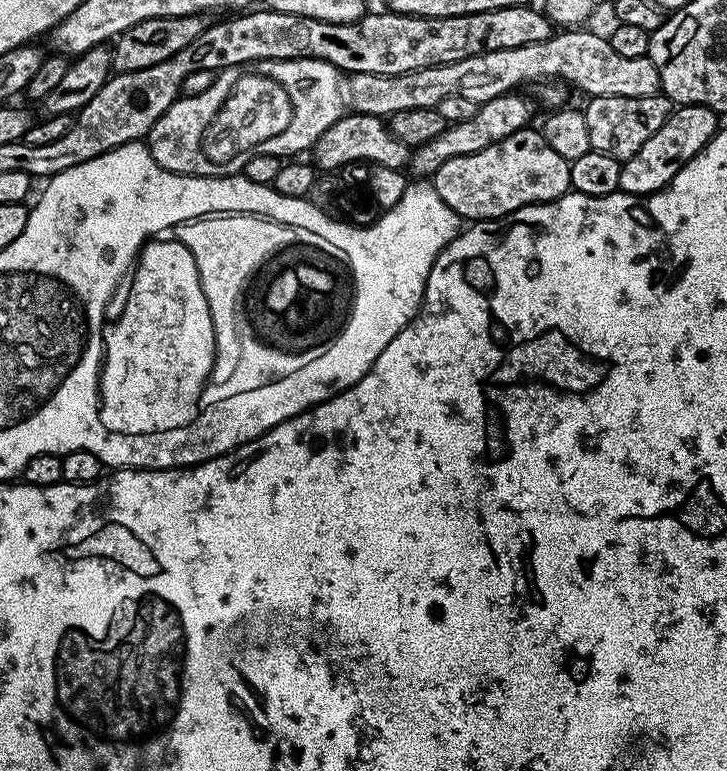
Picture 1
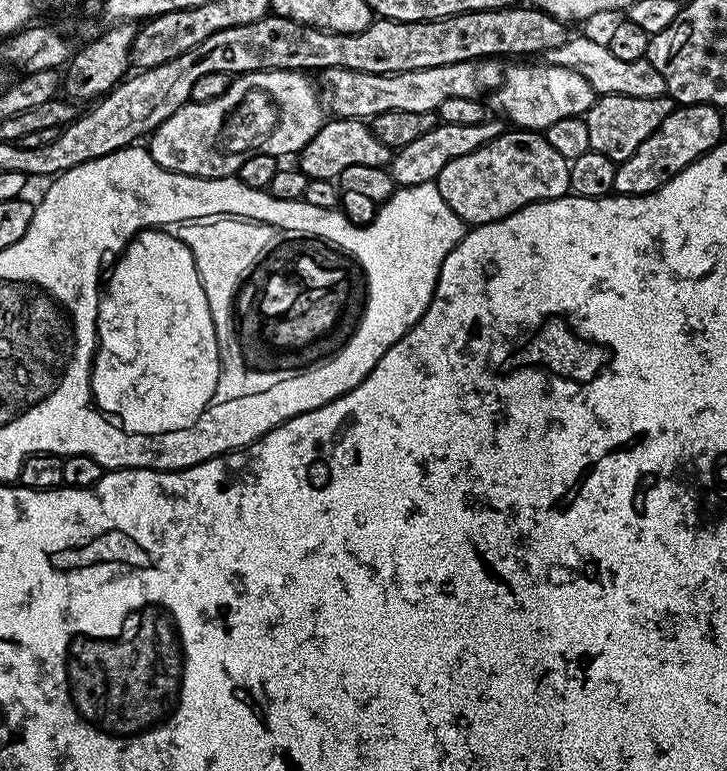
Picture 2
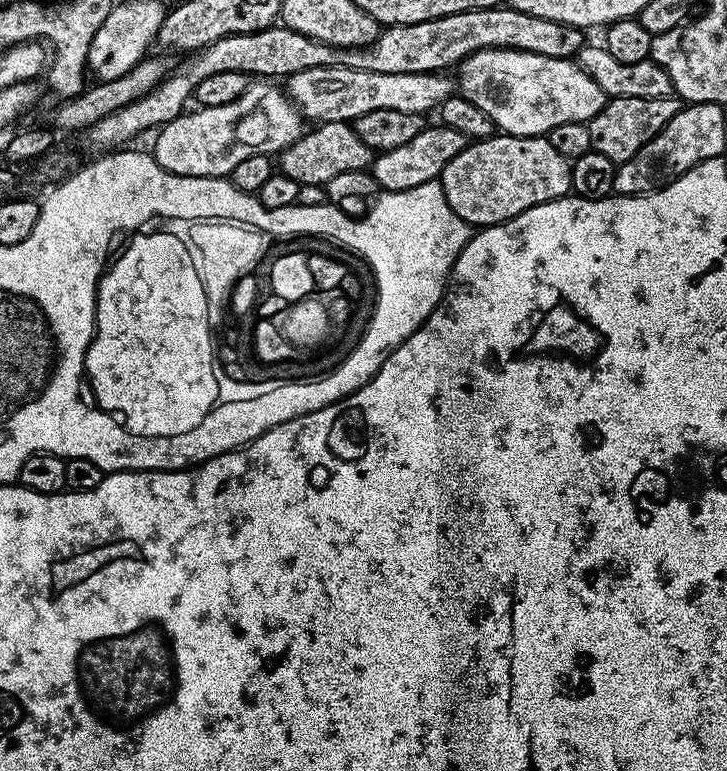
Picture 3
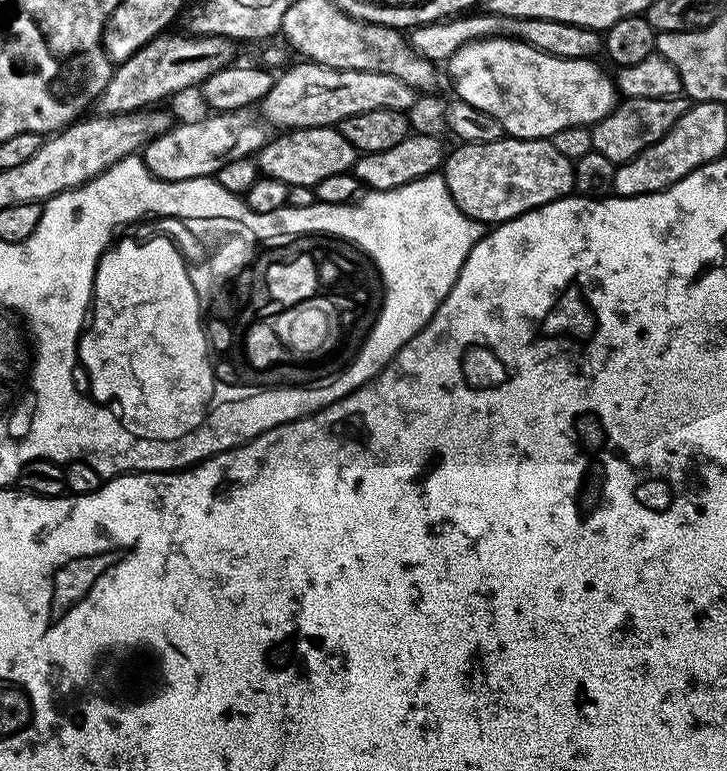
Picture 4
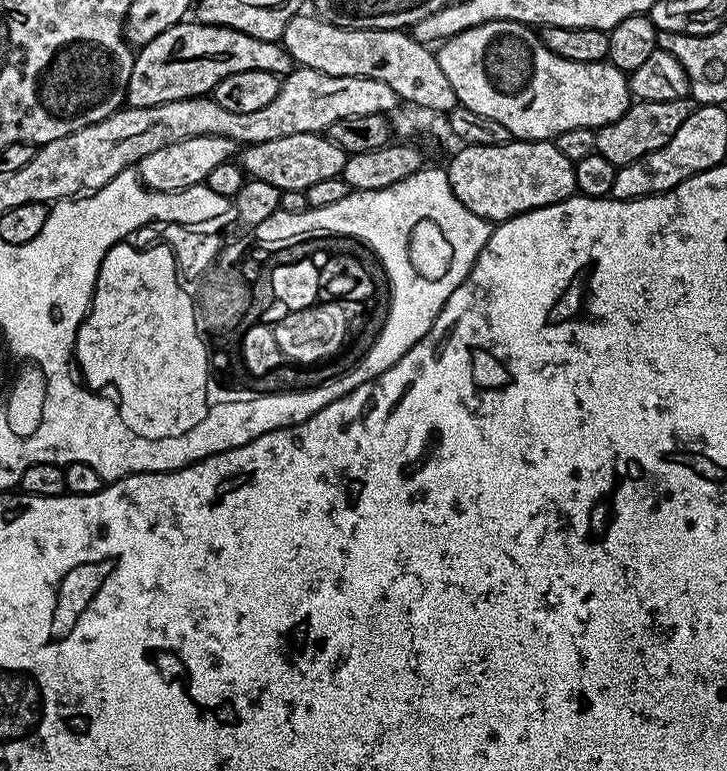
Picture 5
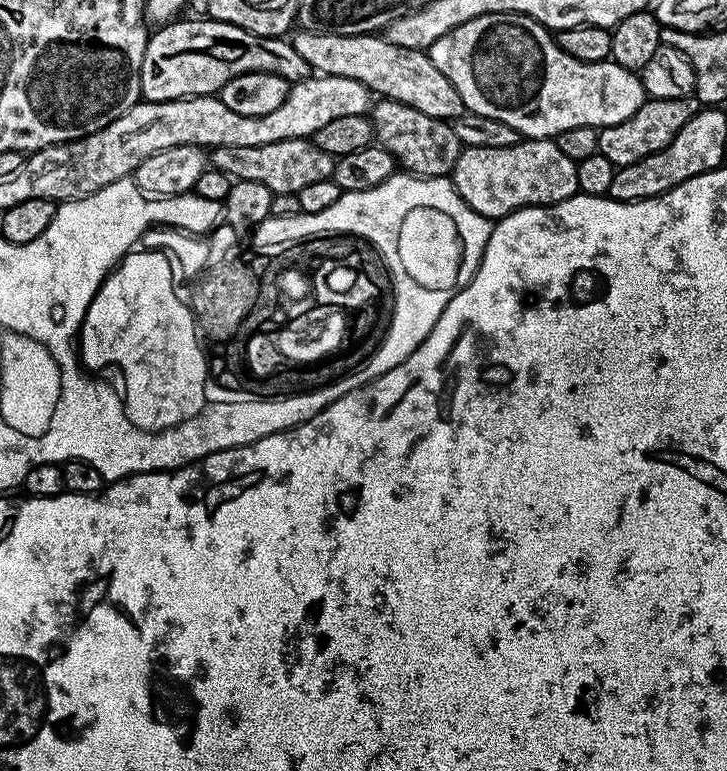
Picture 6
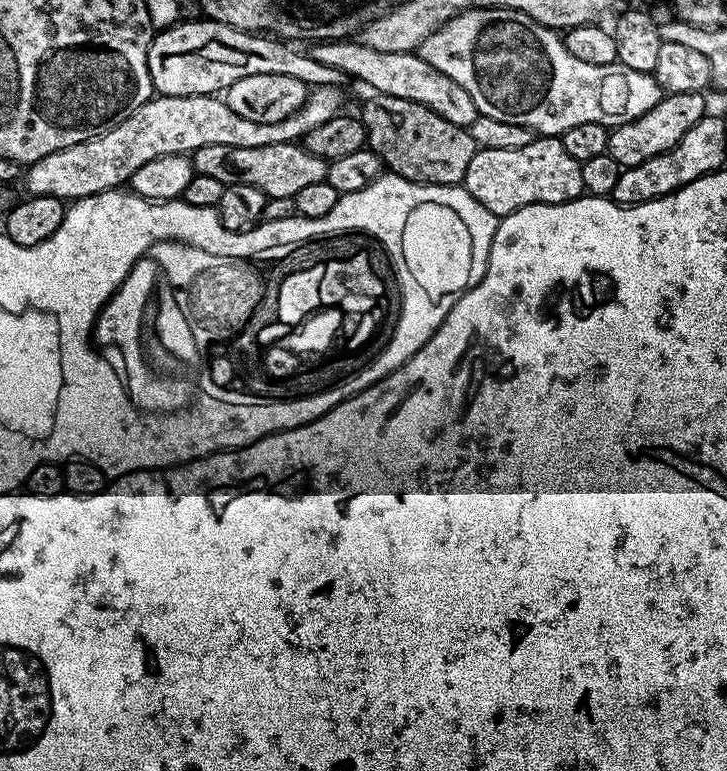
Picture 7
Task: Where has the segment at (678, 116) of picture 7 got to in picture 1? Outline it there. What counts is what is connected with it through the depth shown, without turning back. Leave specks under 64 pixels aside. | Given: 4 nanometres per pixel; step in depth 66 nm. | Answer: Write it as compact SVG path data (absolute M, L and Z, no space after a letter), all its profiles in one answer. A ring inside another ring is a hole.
M663 94L647 96L646 98L594 96L587 102L589 104L586 106L583 105L582 111L586 118L586 127L590 134L590 146L592 147L592 151L598 154L610 154L610 158L621 162L634 158L634 154L638 154L638 150L642 150L642 146L662 127L662 122L666 122L666 118L674 110L671 98Z

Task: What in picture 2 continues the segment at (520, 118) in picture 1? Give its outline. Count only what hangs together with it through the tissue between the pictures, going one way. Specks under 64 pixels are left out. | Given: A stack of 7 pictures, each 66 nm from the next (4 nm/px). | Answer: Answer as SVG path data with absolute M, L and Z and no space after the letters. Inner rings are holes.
M488 118L484 123L474 126L450 126L437 122L434 130L422 134L422 138L414 138L414 142L409 142L408 145L393 151L391 161L387 165L388 173L392 176L393 182L402 188L431 184L436 181L438 174L442 174L442 166L446 166L448 163L454 162L454 158L462 158L462 154L470 154L481 148L483 144L489 144L491 140L498 138L502 131L502 124L499 119L496 120Z

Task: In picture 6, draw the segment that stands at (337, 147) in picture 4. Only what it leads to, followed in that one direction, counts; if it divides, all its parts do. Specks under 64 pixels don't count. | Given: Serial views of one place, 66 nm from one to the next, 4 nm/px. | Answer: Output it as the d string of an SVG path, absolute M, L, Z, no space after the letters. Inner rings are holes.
M311 139L283 140L266 142L266 146L242 146L241 148L218 148L211 153L211 167L225 172L233 180L262 182L277 197L295 197L302 186L311 186L314 182L332 179L336 157L326 154L312 143Z

